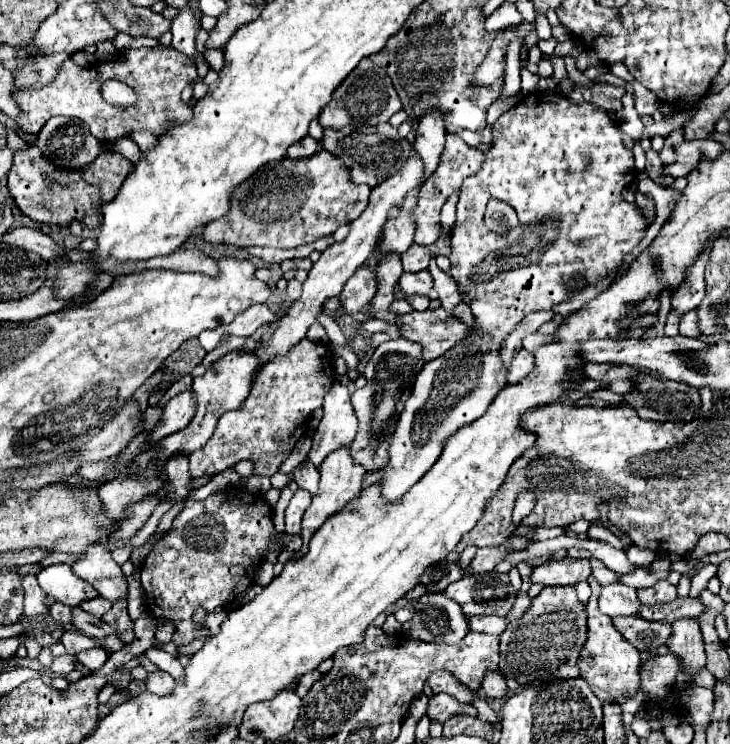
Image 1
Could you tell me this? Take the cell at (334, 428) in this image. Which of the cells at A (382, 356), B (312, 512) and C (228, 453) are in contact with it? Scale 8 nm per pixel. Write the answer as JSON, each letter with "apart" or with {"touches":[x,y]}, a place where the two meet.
{"A":{"touches":[355,416]},"B":{"touches":[333,451]},"C":{"touches":[326,392]}}

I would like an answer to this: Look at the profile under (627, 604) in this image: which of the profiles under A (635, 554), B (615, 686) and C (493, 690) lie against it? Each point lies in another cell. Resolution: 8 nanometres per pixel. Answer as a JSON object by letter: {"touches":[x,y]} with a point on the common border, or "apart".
{"A":"apart","B":{"touches":[599,607]},"C":"apart"}

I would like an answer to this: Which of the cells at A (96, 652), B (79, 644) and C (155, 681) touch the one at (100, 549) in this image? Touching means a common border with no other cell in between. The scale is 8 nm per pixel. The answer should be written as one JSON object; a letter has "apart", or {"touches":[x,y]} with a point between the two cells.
{"A":"apart","B":"apart","C":"apart"}

